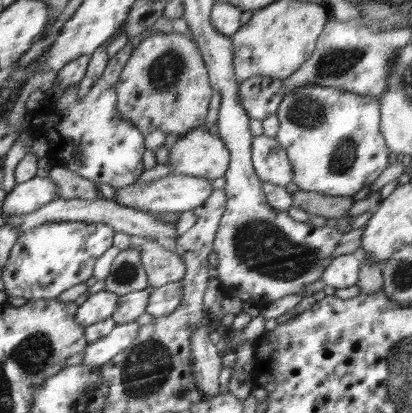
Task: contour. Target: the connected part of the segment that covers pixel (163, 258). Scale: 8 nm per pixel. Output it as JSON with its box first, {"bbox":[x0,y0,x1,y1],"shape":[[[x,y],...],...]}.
{"bbox":[127,235,187,288],"shape":[[[130,235],[127,248],[136,248],[148,276],[148,284],[154,288],[179,282],[185,278],[187,266],[168,245],[155,239]]]}

